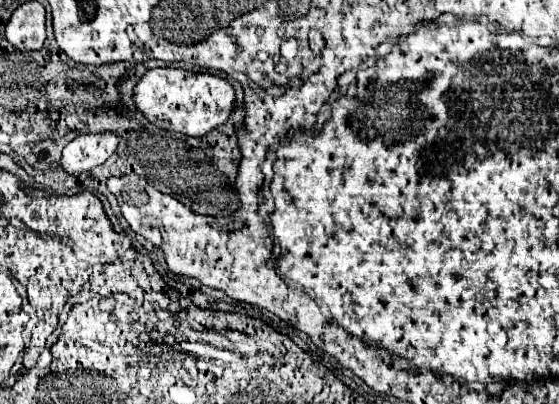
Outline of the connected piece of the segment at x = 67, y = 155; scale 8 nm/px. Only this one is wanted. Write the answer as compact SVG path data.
M112 131L100 134L80 134L64 147L62 167L66 173L84 173L102 165L118 147L120 137Z

